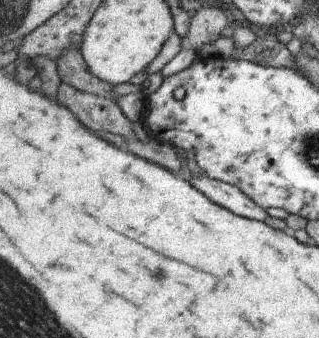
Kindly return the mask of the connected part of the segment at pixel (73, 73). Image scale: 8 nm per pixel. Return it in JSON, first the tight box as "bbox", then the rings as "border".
{"bbox":[57,50,120,101],"border":[[[67,50],[57,64],[62,81],[65,83],[77,87],[80,91],[118,101],[120,92],[116,85],[96,77],[88,62],[79,59],[76,54]]]}

